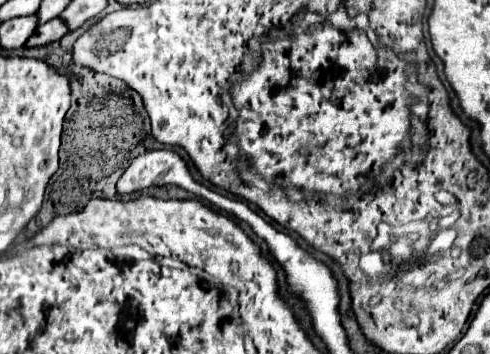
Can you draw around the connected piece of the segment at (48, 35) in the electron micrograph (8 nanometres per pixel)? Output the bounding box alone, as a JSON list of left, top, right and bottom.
[26,18,68,46]

